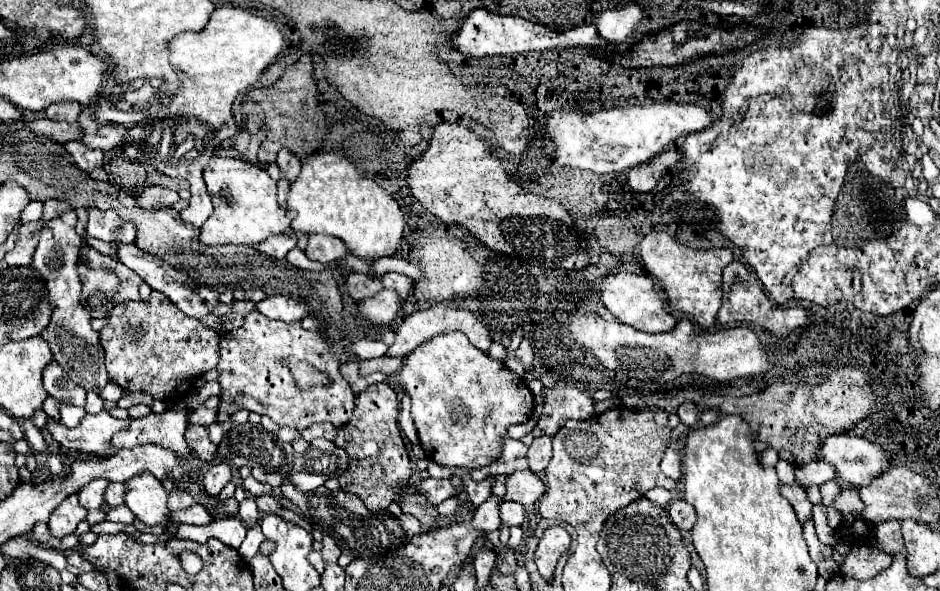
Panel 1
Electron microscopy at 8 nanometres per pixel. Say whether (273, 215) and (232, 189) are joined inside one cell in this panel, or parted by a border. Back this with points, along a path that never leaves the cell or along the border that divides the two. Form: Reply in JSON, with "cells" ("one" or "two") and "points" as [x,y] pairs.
{"cells":"one","points":[[252,204]]}

